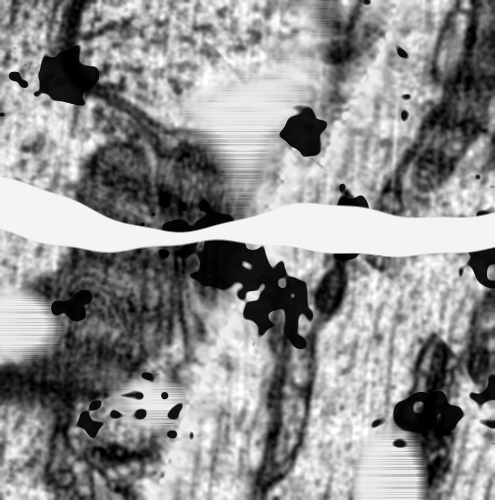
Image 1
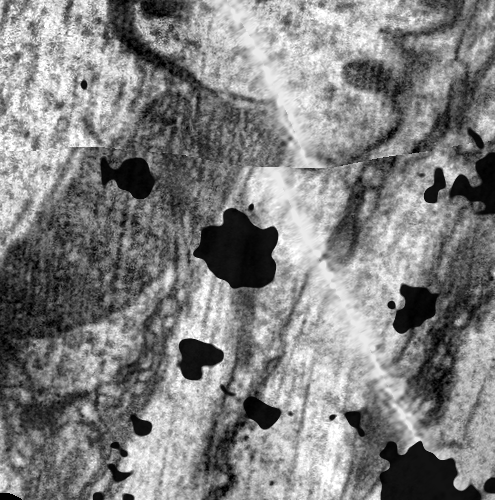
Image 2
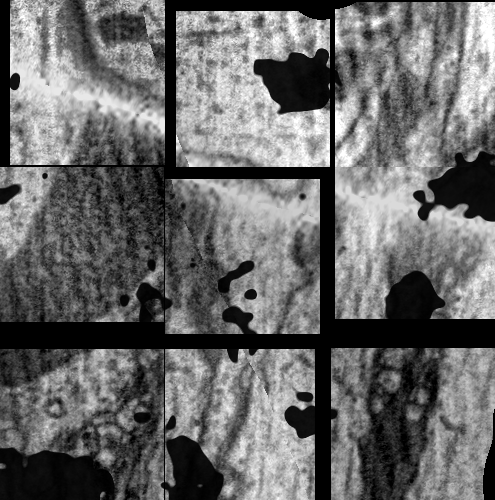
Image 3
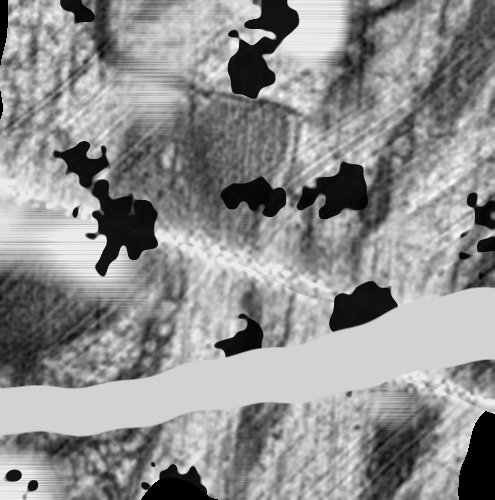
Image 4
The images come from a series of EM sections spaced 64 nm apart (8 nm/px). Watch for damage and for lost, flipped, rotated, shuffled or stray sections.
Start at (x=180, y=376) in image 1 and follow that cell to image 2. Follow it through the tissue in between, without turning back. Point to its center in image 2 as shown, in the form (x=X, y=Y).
(x=169, y=306)

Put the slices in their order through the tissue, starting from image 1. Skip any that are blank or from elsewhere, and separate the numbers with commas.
1, 4, 2, 3

